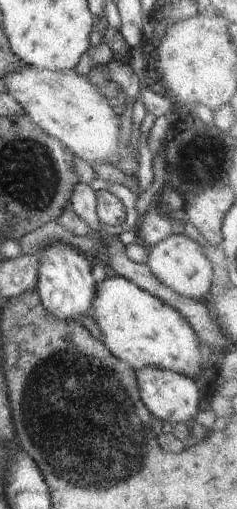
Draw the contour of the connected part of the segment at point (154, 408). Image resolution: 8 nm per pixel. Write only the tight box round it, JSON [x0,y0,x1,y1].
[135,367,200,425]

